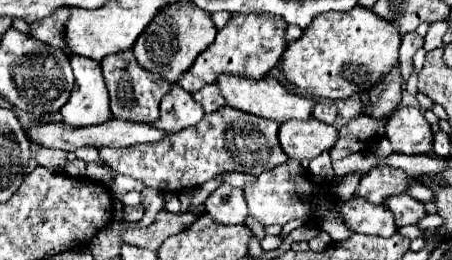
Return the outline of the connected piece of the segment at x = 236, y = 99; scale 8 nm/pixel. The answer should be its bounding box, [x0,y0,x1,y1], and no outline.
[217,75,313,123]

